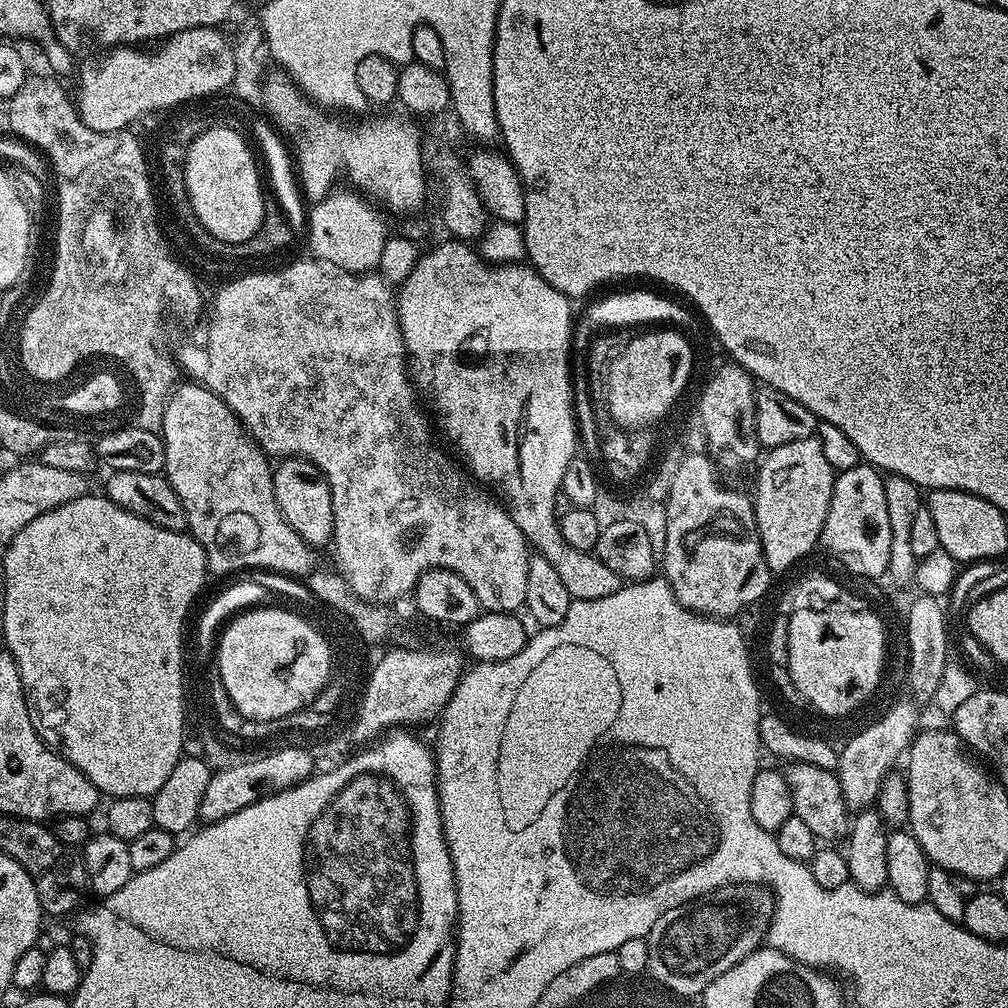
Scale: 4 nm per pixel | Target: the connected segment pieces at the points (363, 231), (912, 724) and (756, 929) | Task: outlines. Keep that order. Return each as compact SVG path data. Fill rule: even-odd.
M346 188L346 190L334 190L325 196L322 200L317 201L313 206L308 218L308 239L306 240L307 249L316 248L312 256L318 252L324 252L324 244L328 244L328 248L332 248L332 242L340 240L340 236L344 236L344 240L348 240L348 244L352 244L352 272L361 274L371 273L378 268L382 248L388 237L388 230L381 214L371 205L363 195L357 191Z
M910 698L894 703L882 718L856 733L839 749L834 771L849 811L869 809L877 801L883 781L893 771L898 758L907 753L919 731L917 709L917 703Z
M738 884L666 910L646 937L650 950L647 975L681 998L699 997L714 978L761 947L773 907L773 897L763 887Z

